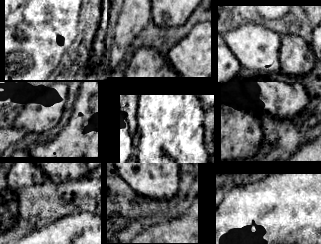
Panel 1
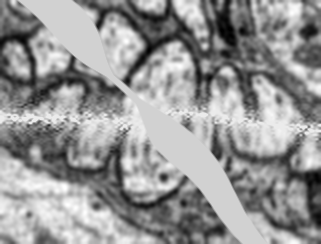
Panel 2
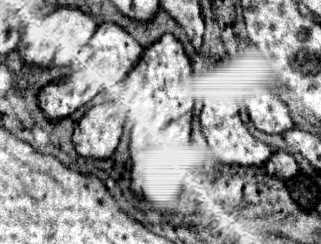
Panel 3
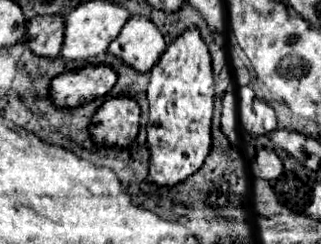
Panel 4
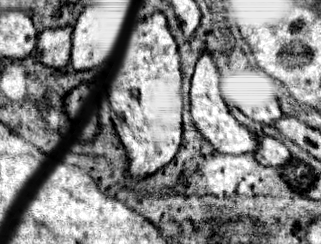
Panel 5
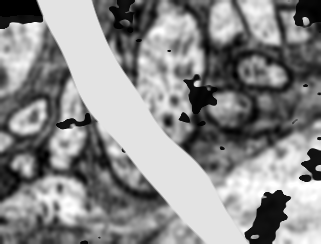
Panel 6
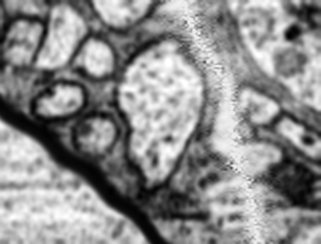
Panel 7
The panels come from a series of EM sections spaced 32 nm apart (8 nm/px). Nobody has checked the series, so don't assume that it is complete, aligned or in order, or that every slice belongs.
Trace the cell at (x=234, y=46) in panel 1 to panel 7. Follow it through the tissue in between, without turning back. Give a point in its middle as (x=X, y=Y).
(x=65, y=28)

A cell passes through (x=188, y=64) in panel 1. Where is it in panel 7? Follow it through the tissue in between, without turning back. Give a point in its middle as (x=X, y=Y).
(x=95, y=58)

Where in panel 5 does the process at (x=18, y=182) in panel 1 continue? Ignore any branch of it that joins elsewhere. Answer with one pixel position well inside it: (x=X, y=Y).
(x=274, y=154)

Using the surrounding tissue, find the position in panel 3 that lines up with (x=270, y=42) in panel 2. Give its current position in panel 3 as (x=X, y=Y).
(x=264, y=45)

